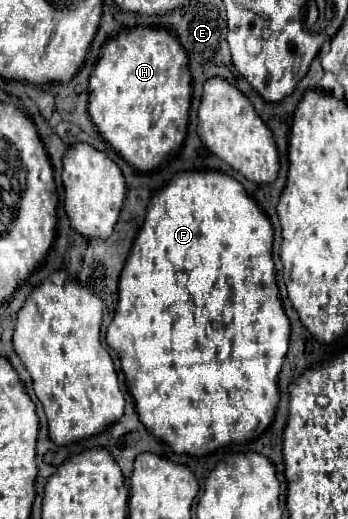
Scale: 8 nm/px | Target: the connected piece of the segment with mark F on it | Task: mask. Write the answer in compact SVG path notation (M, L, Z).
M215 170L203 172L179 172L163 190L159 190L147 208L145 222L133 242L131 254L125 262L125 268L119 278L119 304L113 322L107 328L107 344L121 354L121 368L127 378L127 386L135 398L139 420L147 426L147 430L157 436L159 440L167 442L175 454L189 454L189 456L207 456L227 444L247 442L269 428L275 418L275 410L279 404L279 386L277 378L287 354L289 346L289 318L283 312L279 302L279 290L275 282L273 258L271 258L271 244L273 244L273 228L257 206L257 202L247 196L245 188L231 176Z

